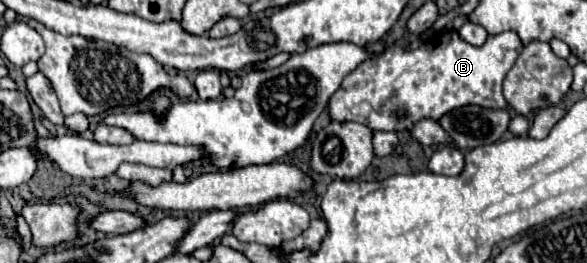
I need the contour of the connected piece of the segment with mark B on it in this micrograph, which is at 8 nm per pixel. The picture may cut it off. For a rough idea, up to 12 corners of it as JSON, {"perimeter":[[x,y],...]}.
{"perimeter":[[512,32],[392,46],[328,100],[336,122],[404,132],[478,104],[506,108]]}

